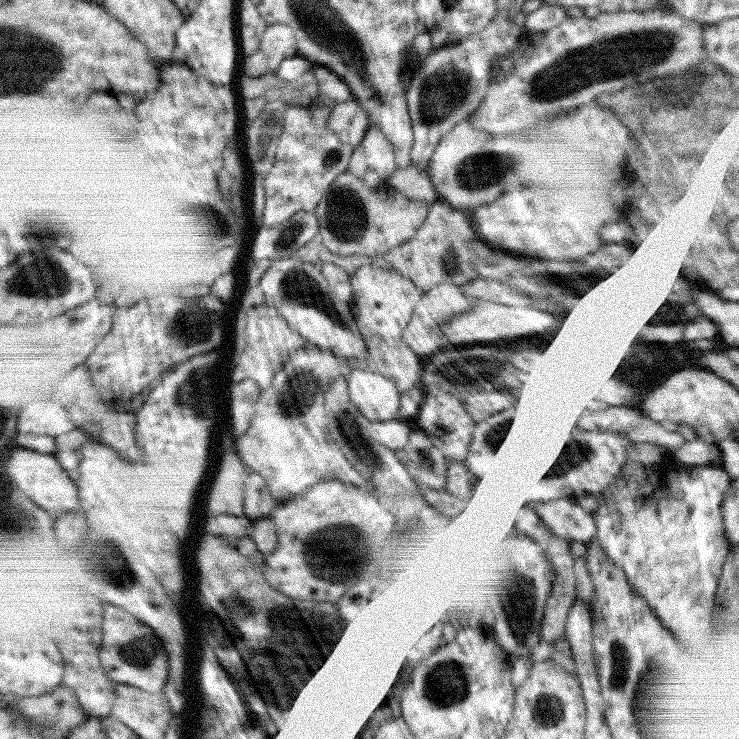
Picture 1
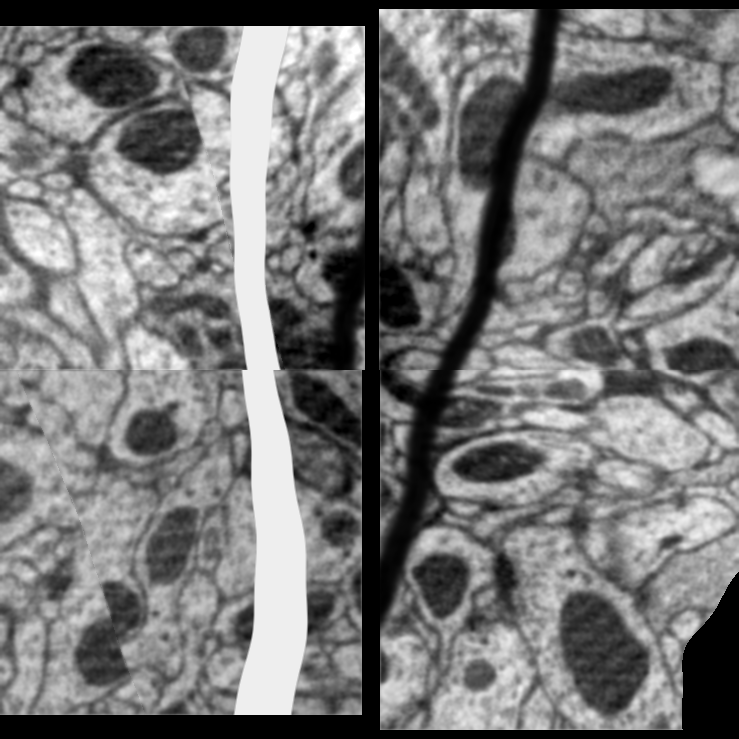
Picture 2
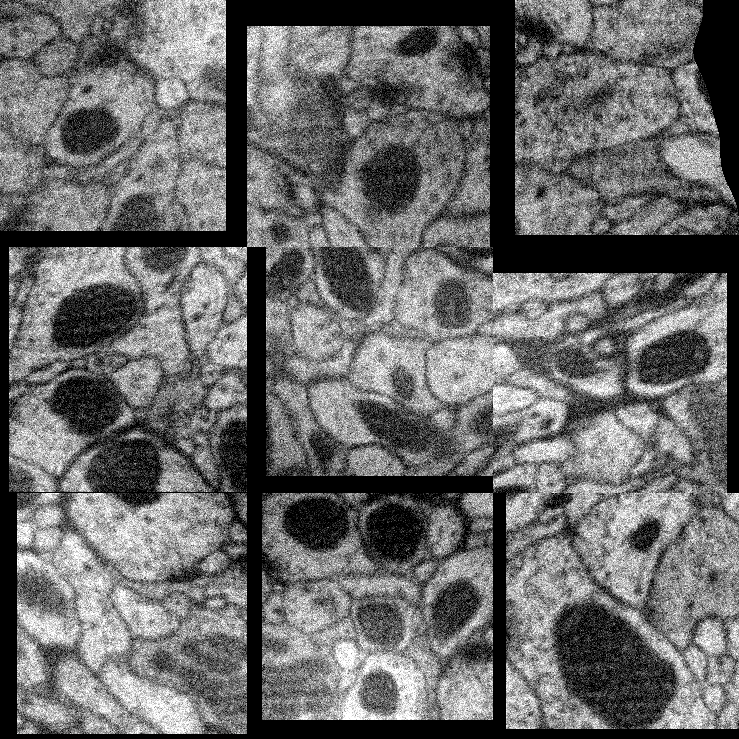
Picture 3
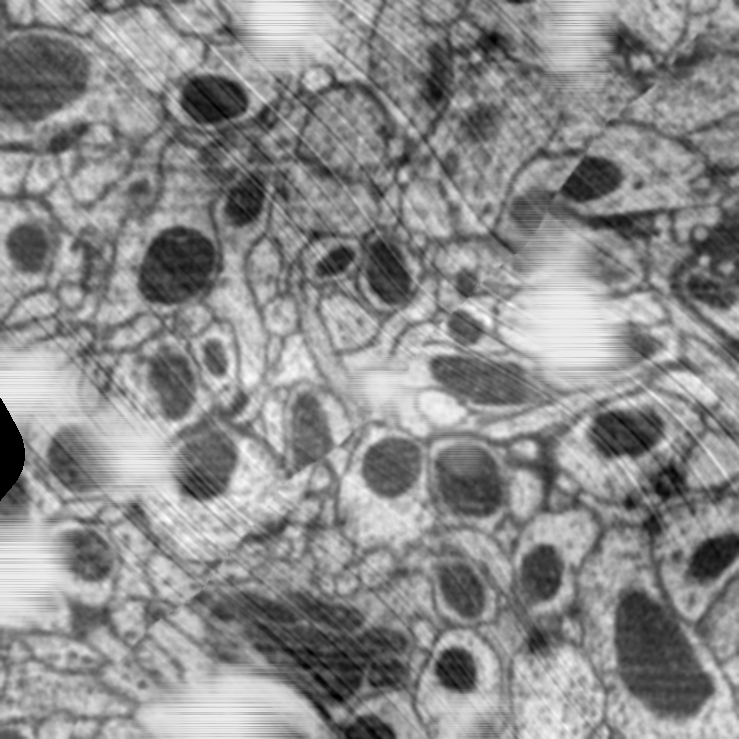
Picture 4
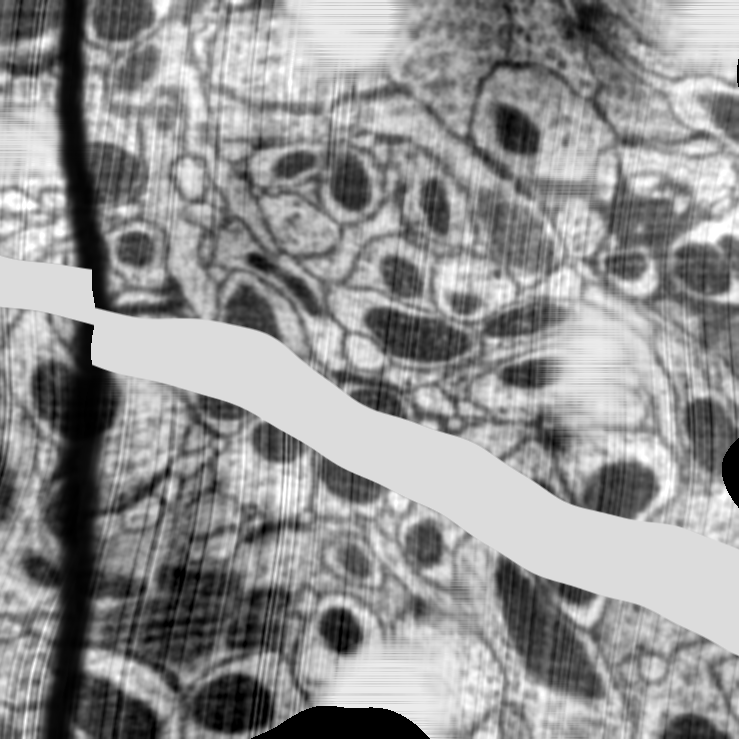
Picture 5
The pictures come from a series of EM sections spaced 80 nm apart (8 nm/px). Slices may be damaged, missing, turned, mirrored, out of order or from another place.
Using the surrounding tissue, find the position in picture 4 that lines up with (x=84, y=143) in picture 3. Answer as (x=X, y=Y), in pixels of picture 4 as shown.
(x=209, y=107)

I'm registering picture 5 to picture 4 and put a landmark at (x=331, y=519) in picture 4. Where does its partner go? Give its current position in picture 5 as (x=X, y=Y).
(x=208, y=475)

